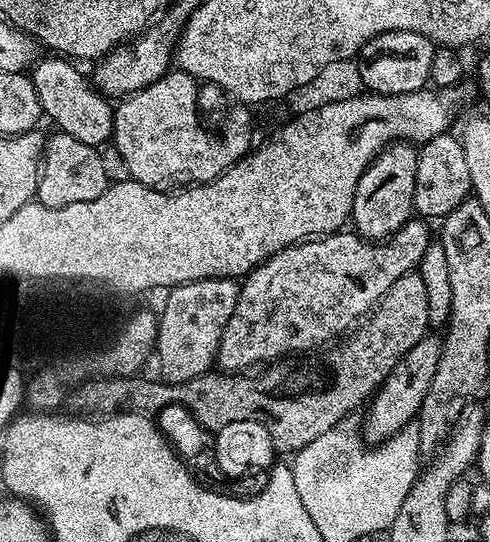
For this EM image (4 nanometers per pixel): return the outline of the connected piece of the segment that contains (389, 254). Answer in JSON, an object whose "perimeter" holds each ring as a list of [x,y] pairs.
{"perimeter":[[[410,218],[383,241],[369,241],[351,230],[341,229],[274,253],[265,263],[248,272],[240,283],[240,296],[234,305],[234,313],[230,313],[232,323],[228,332],[222,331],[222,341],[216,354],[219,370],[227,366],[246,367],[253,359],[268,358],[281,351],[296,350],[296,347],[323,348],[337,337],[351,332],[380,302],[386,289],[398,281],[398,277],[419,268],[428,244],[434,239],[427,226],[429,224],[423,218]]]}

